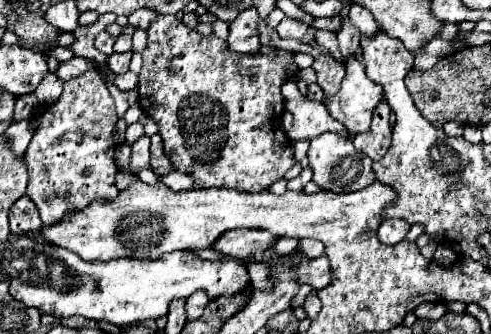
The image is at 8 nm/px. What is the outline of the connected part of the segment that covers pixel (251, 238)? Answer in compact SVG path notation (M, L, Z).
M233 229L225 231L209 249L233 257L233 259L243 259L253 253L261 253L265 245L271 245L277 237L271 233L265 233L263 229Z

